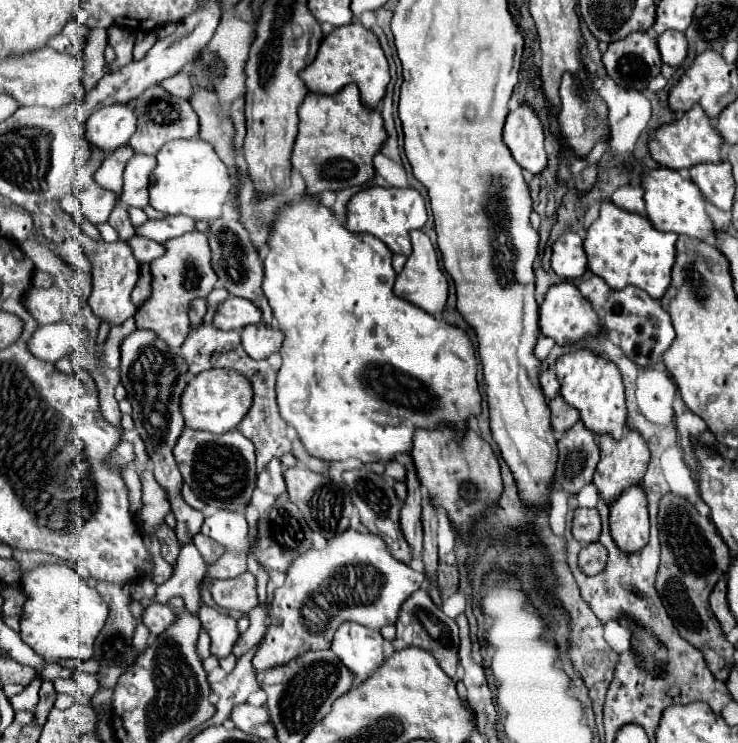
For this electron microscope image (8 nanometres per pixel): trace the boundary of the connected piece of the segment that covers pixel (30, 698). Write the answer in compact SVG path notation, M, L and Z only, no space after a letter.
M37 675L33 679L33 683L29 683L19 695L15 695L15 697L9 699L11 705L13 705L13 709L15 711L33 711L35 705L37 705L37 699L39 699L39 695L37 695L39 687L41 687L41 677Z

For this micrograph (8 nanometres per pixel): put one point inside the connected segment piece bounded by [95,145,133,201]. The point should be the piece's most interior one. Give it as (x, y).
(110, 175)

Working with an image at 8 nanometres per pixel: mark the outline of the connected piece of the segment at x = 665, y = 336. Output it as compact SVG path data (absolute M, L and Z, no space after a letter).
M625 287L621 291L611 291L607 297L607 303L603 305L603 311L605 311L605 321L603 321L605 329L619 333L619 341L621 341L619 345L623 353L629 359L633 359L637 365L643 365L643 367L657 365L665 349L669 349L669 345L675 339L669 313L659 307L657 299L649 297L645 291L637 287Z

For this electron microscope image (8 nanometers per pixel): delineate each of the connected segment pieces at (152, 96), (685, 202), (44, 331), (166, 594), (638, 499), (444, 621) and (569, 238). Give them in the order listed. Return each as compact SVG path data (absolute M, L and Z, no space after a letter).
M155 85L149 87L141 97L135 101L135 113L137 113L137 131L131 137L129 145L145 155L157 155L159 149L173 139L191 139L199 133L199 117L189 105L187 99L179 99L175 95L169 95L163 91L163 87Z
M659 167L659 169L651 169L651 171L641 175L641 187L645 191L643 199L645 199L647 219L653 223L655 229L673 231L677 235L695 237L695 239L701 239L701 241L711 241L715 237L717 225L707 215L703 195L691 179L683 179L679 175L679 171Z
M65 321L41 325L29 341L29 351L33 351L33 355L43 361L57 363L59 359L71 355L75 339L75 331Z
M193 542L186 544L181 548L177 567L173 567L173 577L157 587L157 593L153 601L167 605L171 597L183 597L185 607L189 613L197 615L199 611L199 581L203 579L207 571L205 561L201 559L201 554Z
M629 487L617 503L611 507L609 515L611 537L617 547L631 555L641 551L649 541L649 511L647 511L647 495L641 487Z
M425 589L415 591L403 605L399 611L399 619L397 619L397 637L391 641L393 647L397 651L405 649L405 647L419 647L425 651L431 651L435 655L435 659L439 661L439 665L443 667L443 671L449 677L455 677L457 671L457 651L459 651L459 637L457 637L457 623L453 619L449 619L429 597L429 593Z
M577 233L561 235L553 245L551 267L561 279L579 279L587 271L583 239Z

